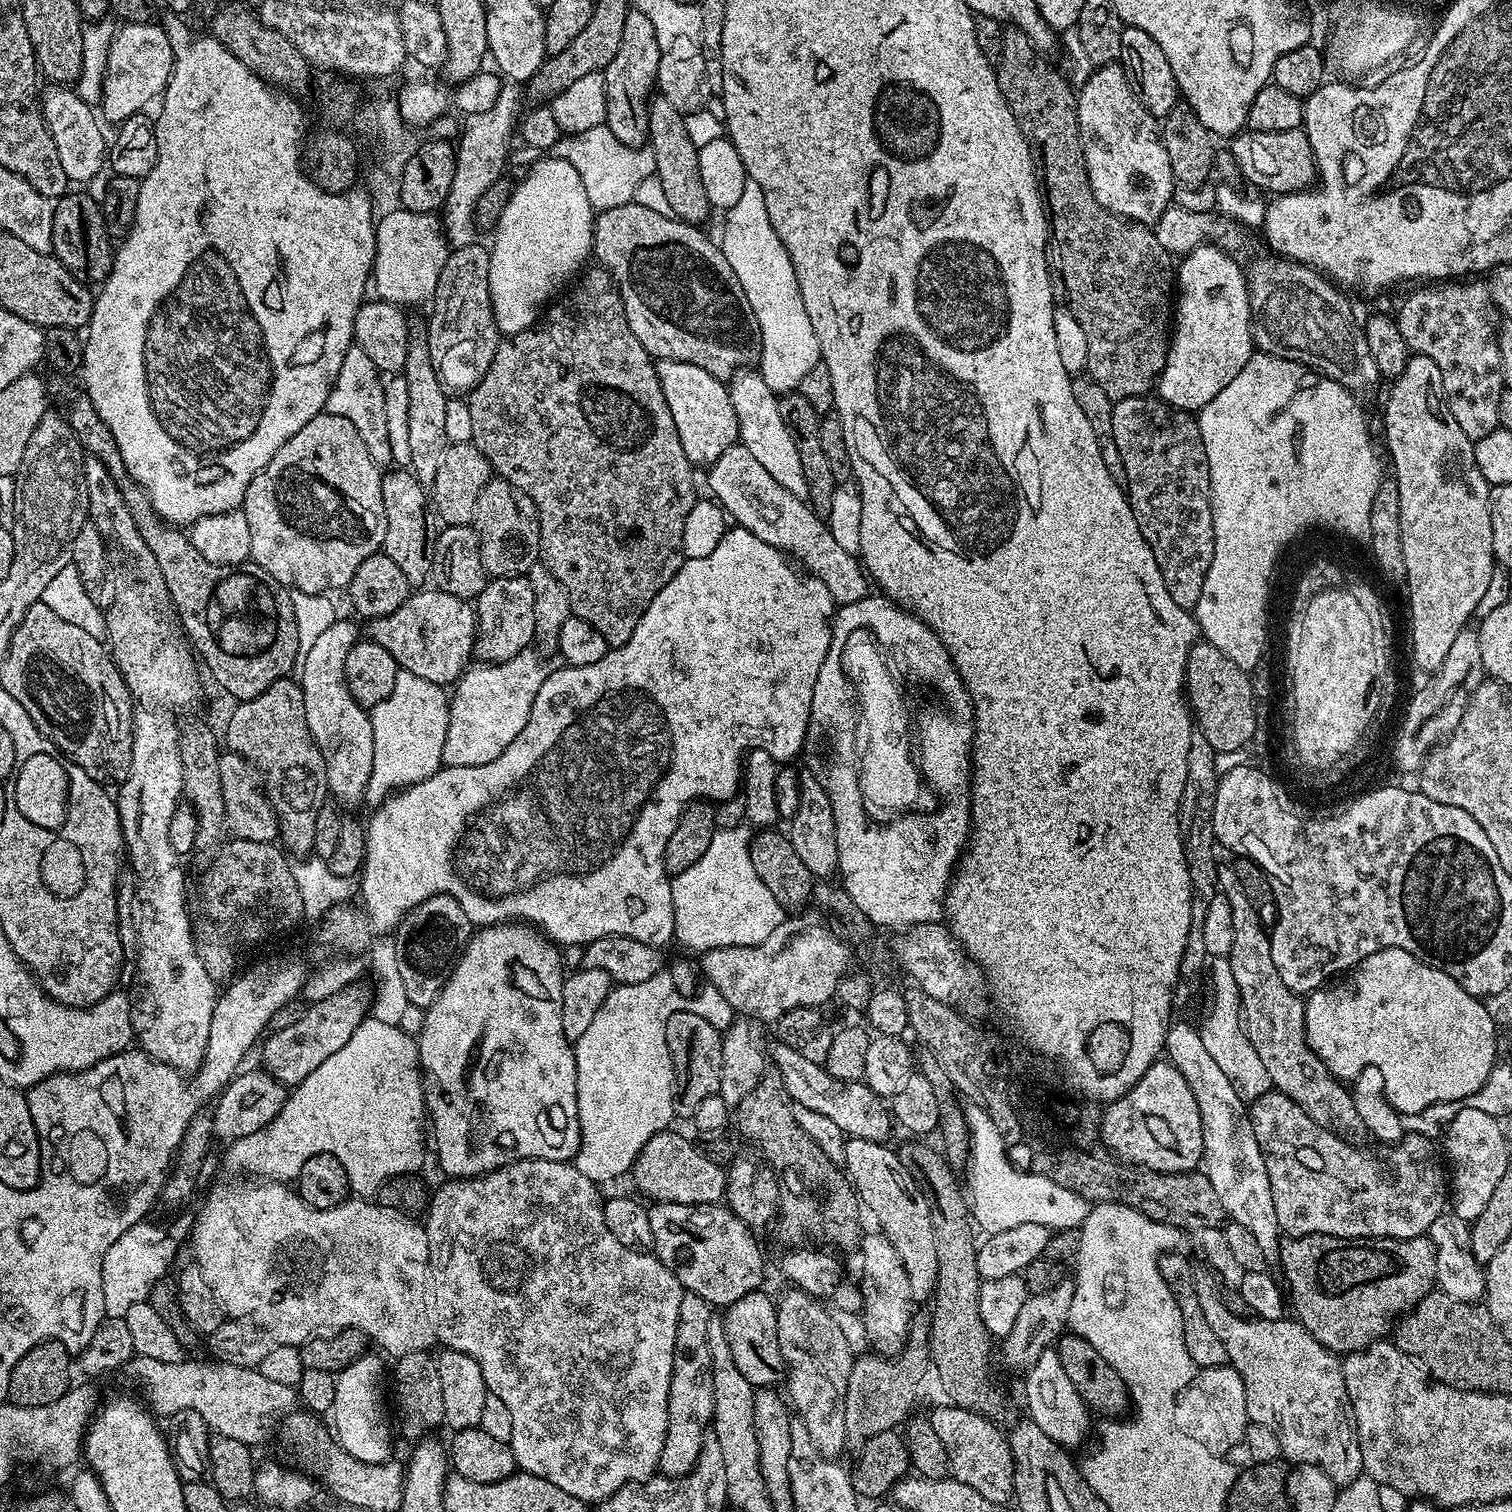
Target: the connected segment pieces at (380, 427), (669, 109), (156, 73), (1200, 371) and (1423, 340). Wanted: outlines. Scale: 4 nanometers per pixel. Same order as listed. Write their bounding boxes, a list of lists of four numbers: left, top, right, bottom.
[[326,346,393,466],[648,94,713,225],[98,23,174,126],[1154,244,1254,413],[1394,282,1506,442]]

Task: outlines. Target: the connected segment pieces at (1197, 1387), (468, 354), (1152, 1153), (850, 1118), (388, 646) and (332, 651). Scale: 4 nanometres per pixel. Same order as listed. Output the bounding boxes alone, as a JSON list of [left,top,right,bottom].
[[1172,1364,1250,1455],[428,241,502,395],[1099,1062,1204,1172],[770,1042,894,1141],[366,590,476,686],[298,618,374,806]]

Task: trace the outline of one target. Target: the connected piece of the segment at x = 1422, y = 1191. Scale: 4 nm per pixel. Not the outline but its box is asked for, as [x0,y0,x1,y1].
[1250,1090,1450,1240]

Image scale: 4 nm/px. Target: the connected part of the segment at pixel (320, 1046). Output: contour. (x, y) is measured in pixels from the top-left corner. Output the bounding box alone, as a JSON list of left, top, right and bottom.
[263,982,370,1086]

